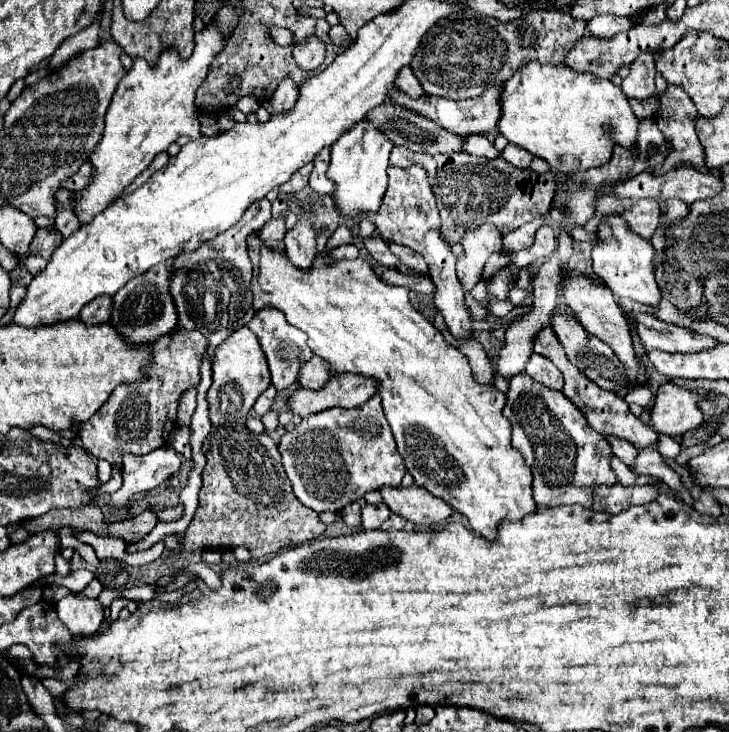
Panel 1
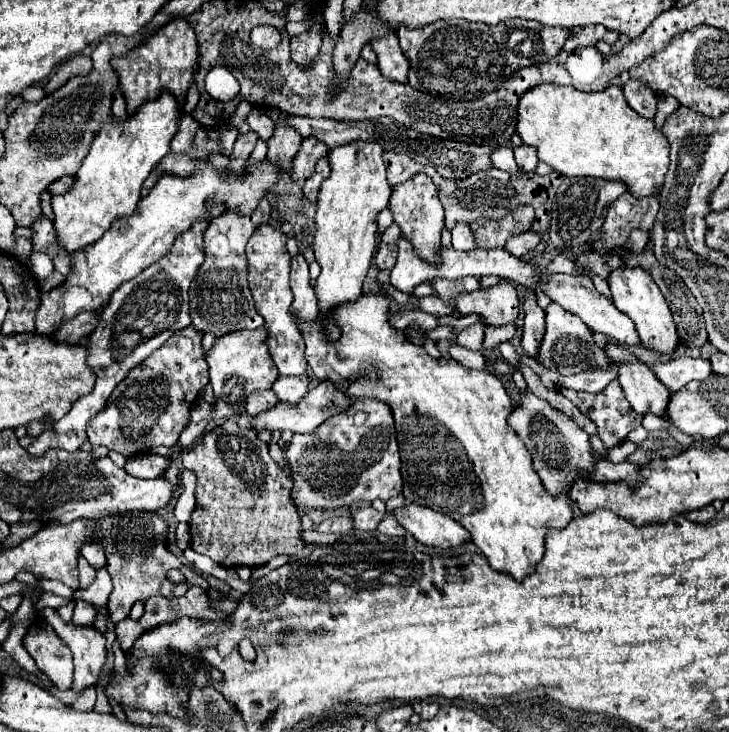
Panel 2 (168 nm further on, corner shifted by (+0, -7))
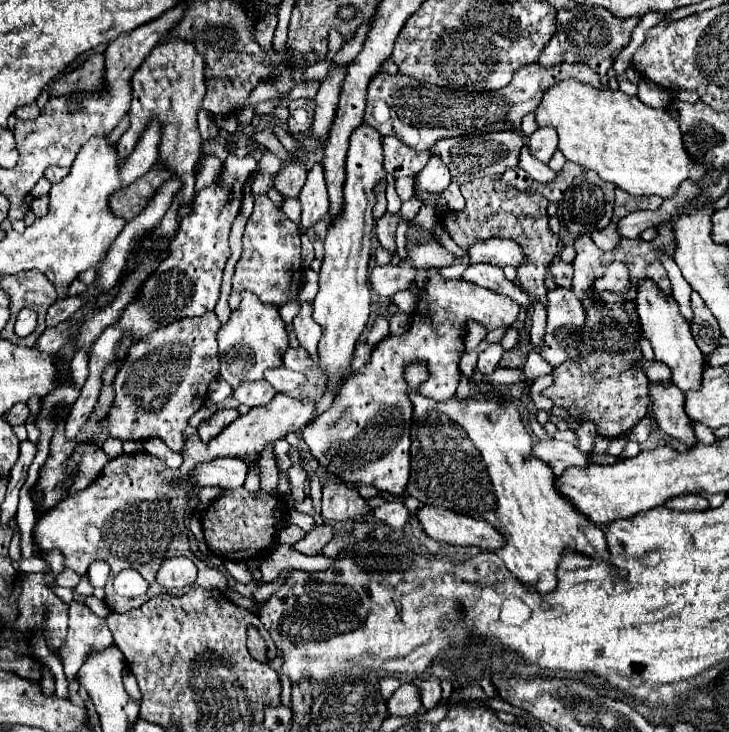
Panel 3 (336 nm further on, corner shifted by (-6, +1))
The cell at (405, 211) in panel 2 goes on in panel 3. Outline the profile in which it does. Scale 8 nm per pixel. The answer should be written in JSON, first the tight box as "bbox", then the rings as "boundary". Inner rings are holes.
{"bbox":[417,154,451,192],"boundary":[[[433,154],[427,162],[427,166],[419,172],[419,180],[417,180],[417,190],[427,190],[427,192],[443,192],[451,182],[451,174],[445,168],[445,164],[441,162],[441,158],[437,154]]]}

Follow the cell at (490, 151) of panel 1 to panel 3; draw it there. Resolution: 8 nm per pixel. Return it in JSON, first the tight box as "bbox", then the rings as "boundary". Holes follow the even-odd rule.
{"bbox":[519,146,555,184],"boundary":[[[523,146],[523,150],[521,150],[519,168],[523,168],[533,180],[537,180],[537,182],[541,182],[541,184],[549,184],[549,180],[555,178],[555,172],[553,172],[547,164],[539,162],[537,158],[533,158],[533,156],[529,154],[529,148],[527,148],[527,146]]]}

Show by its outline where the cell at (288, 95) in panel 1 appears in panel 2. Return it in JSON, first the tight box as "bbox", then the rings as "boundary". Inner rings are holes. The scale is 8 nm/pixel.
{"bbox":[267,112,303,172],"boundary":[[[281,112],[281,116],[275,120],[273,136],[267,140],[267,146],[269,146],[267,158],[271,162],[277,162],[281,168],[285,168],[289,172],[291,162],[293,162],[303,138],[293,126],[287,124],[287,118],[289,118],[289,114]]]}

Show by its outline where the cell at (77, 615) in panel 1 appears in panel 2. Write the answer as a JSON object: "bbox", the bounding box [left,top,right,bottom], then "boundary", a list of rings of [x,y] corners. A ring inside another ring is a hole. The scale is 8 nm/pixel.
{"bbox":[41,608,105,692],"boundary":[[[45,608],[41,616],[53,626],[57,636],[73,652],[75,658],[73,690],[83,692],[87,686],[95,686],[105,664],[105,636],[95,626],[75,626],[73,622],[63,622],[55,608]]]}

